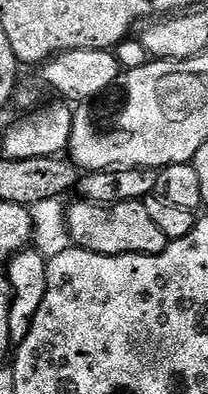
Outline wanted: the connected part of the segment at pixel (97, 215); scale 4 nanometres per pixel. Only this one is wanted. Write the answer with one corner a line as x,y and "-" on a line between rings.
74,200
73,206
67,209
70,239
78,249
86,249
99,255
127,255
138,253
139,255
159,255
169,245
170,239
155,227
151,215
147,215
147,207
144,201
128,201
118,205
96,205
90,201

